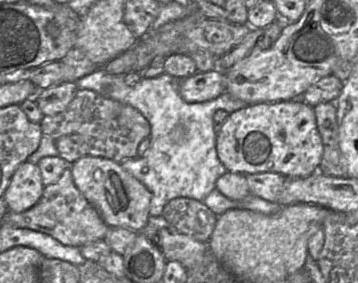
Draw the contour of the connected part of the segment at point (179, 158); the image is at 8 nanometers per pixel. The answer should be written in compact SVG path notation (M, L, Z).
M99 68L95 72L78 79L75 83L78 89L93 90L106 98L131 105L149 122L150 146L146 153L142 157L125 160L120 165L124 171L141 181L150 191L150 216L161 216L165 205L177 197L188 197L203 201L216 188L217 179L227 172L216 151L217 132L213 128L213 115L217 110L224 110L230 114L247 107L248 104L227 92L209 101L187 103L179 94L181 79L172 77L165 72L154 78L140 79L134 87L125 85L125 76L126 74L112 75L106 72L104 68Z

